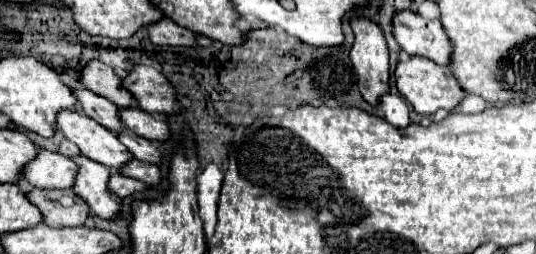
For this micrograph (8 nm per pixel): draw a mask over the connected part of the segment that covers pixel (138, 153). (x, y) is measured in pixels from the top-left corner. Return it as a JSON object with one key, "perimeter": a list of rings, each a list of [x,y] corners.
{"perimeter":[[[127,130],[121,132],[117,138],[121,140],[121,144],[127,146],[127,150],[133,154],[133,158],[143,160],[143,162],[153,162],[153,164],[159,162],[161,154],[159,154],[159,150],[157,150],[155,146],[149,144],[149,140],[141,138],[141,136],[137,136],[137,134],[131,134],[131,132],[127,132]]]}

